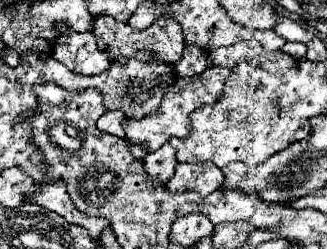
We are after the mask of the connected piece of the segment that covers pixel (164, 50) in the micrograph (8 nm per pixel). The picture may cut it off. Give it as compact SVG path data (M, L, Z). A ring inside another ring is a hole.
M96 16L94 18L94 36L98 40L98 46L102 46L104 52L110 54L112 62L126 62L136 56L136 52L148 52L154 60L176 64L182 58L184 42L182 42L182 28L172 18L158 18L150 28L146 30L134 30L128 24L120 24L110 16Z

